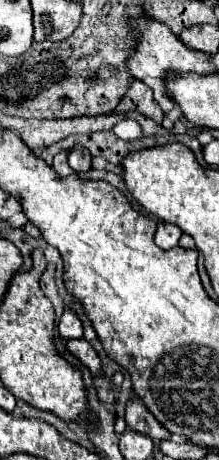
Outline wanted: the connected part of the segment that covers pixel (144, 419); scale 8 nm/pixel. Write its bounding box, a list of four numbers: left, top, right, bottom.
[125,395,171,443]

